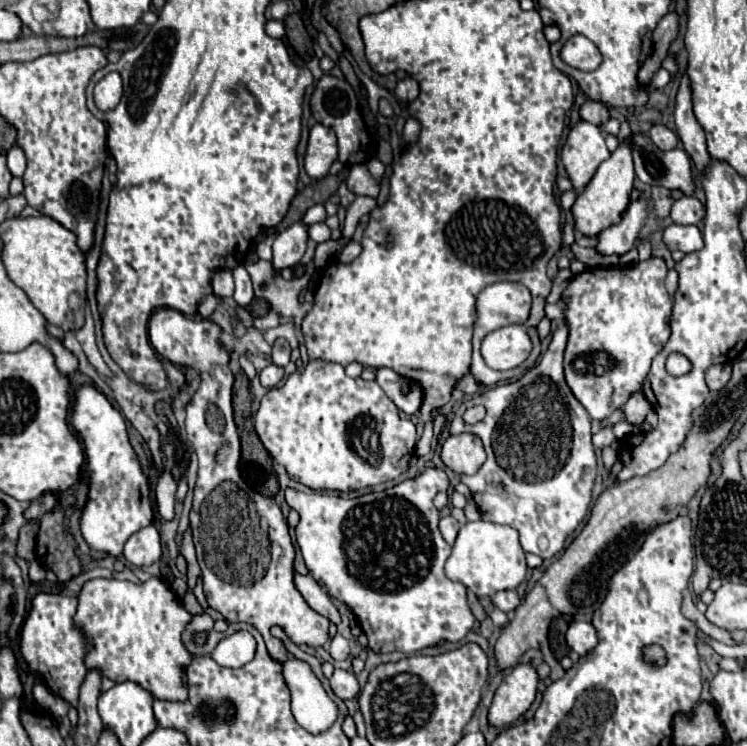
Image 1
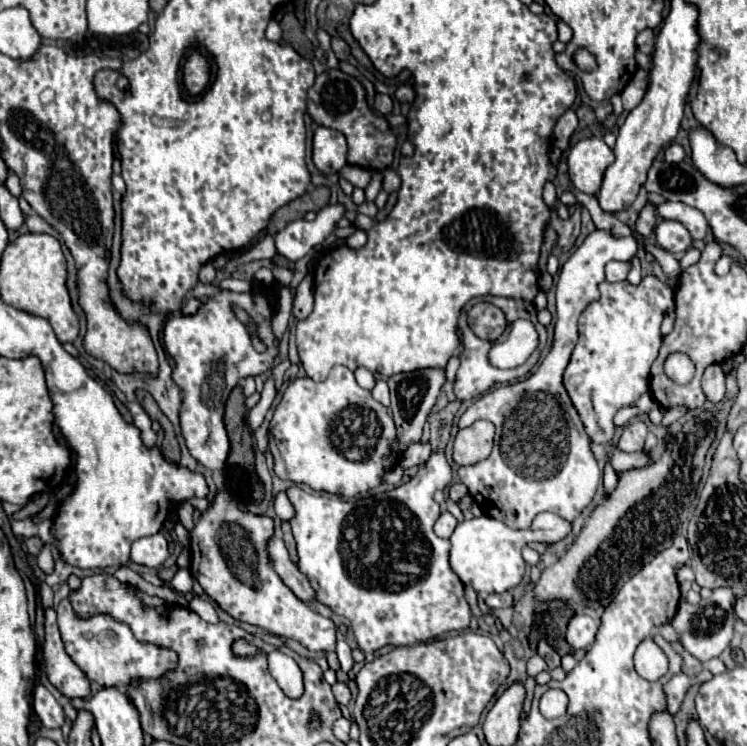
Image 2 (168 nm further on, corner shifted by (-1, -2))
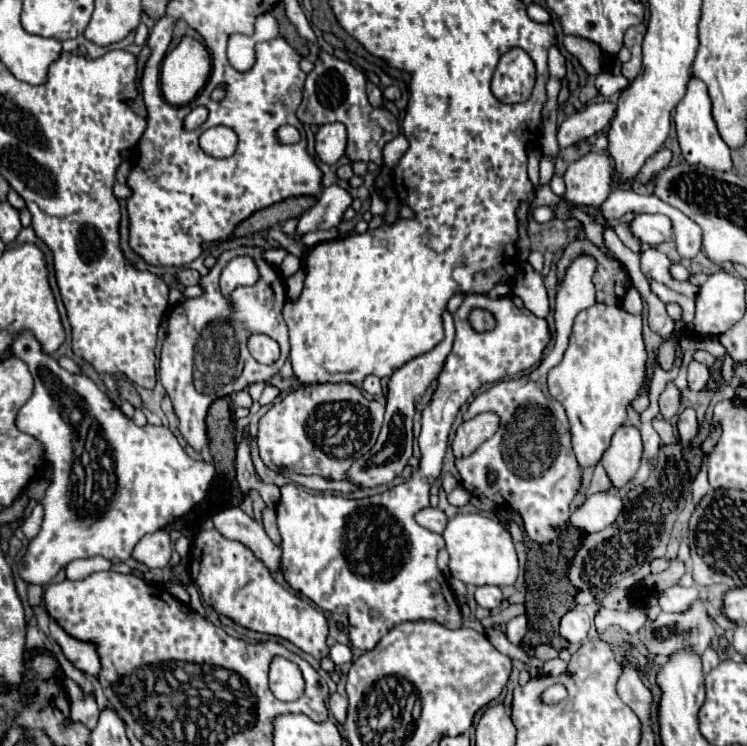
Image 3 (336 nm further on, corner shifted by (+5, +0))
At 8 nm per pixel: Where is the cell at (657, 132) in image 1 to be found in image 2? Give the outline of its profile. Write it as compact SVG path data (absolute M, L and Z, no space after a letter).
M672 142L672 144L666 146L666 150L664 150L664 158L666 158L668 162L680 162L680 160L684 158L684 148L682 148L680 144Z

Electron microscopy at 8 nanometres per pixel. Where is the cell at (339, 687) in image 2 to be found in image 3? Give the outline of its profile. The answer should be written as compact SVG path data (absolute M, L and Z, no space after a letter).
M332 694L330 696L330 702L328 702L328 706L330 706L330 712L332 712L332 716L340 722L340 724L344 724L346 722L346 708L348 708L348 698L344 698L344 696L340 696L340 694Z

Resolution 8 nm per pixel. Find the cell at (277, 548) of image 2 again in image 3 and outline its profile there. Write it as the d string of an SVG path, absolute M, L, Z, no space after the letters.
M238 506L214 514L212 520L216 530L224 538L242 542L256 554L256 558L260 558L266 564L266 568L280 570L280 548L268 538L262 524L246 516Z

